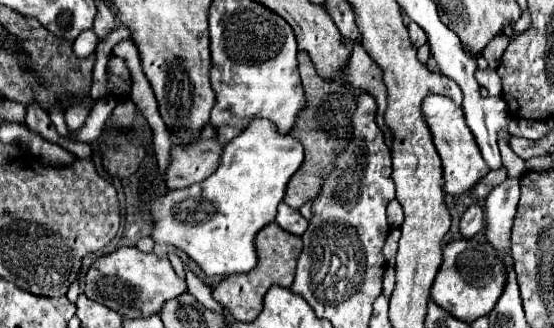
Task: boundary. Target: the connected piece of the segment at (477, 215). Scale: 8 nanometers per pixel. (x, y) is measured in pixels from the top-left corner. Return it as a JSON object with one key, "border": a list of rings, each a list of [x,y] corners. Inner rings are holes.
{"border":[[[471,205],[461,217],[461,233],[463,237],[473,237],[483,227],[483,209],[479,205]]]}

